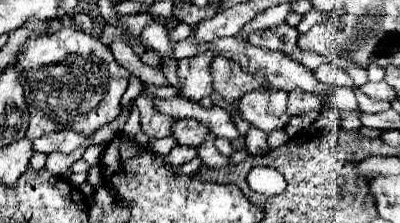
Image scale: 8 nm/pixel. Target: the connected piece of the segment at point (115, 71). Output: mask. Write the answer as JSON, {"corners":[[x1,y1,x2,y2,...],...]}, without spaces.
{"corners":[[70,26,26,40,18,50,16,62,30,112,30,132,26,134,30,140,62,128,92,136,98,128,116,120,122,110,122,94,132,76,126,68,120,68,118,62,102,62,102,44,98,38]]}

